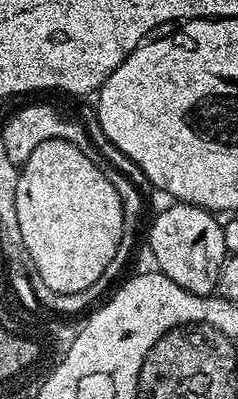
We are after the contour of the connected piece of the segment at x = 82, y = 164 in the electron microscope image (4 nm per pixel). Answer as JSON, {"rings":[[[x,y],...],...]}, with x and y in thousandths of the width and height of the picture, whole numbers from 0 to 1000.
{"rings":[[[256,348],[176,353],[176,363],[126,383],[80,426],[67,489],[80,506],[76,561],[147,679],[176,684],[176,704],[193,704],[227,734],[328,734],[345,724],[378,724],[378,714],[395,714],[395,704],[445,684],[445,664],[479,654],[479,634],[496,634],[513,594],[521,536],[479,464],[445,454],[429,424],[412,424],[412,414],[395,414],[395,404],[378,404],[345,373]]]}

